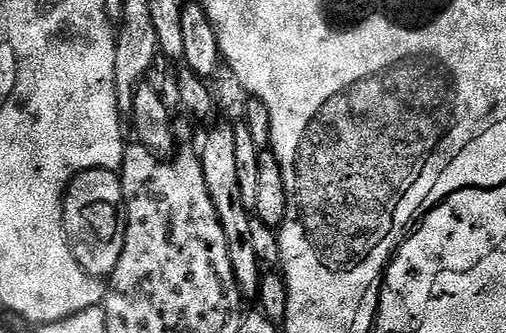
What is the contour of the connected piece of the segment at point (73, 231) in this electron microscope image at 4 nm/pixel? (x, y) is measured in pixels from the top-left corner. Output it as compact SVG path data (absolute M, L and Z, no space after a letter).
M87 170L77 174L64 193L64 234L72 246L78 264L92 278L107 279L118 264L118 256L122 256L122 248L126 244L126 228L128 213L124 207L124 193L119 173L115 170Z

